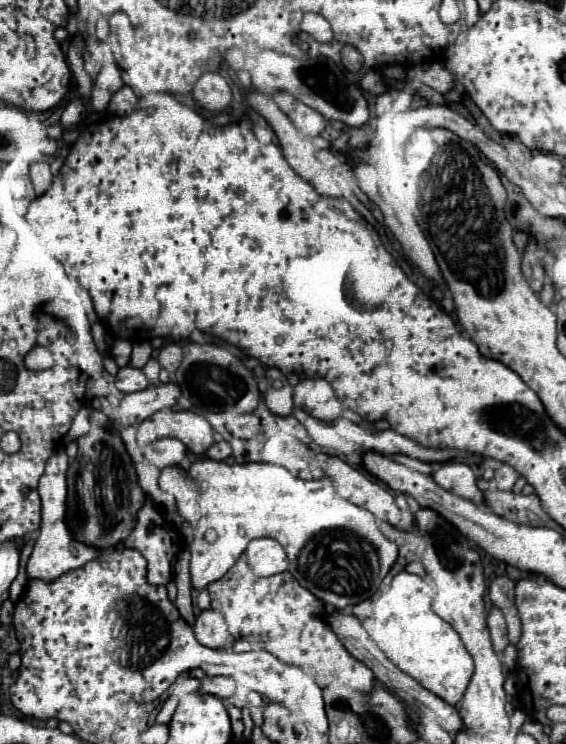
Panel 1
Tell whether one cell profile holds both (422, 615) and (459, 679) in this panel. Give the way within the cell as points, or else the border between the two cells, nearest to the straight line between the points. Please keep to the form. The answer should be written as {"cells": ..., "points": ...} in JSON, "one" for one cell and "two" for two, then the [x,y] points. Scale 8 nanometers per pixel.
{"cells":"one","points":[[441,667],[459,672]]}

